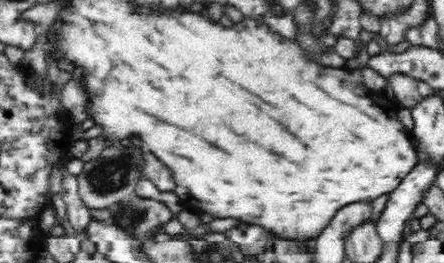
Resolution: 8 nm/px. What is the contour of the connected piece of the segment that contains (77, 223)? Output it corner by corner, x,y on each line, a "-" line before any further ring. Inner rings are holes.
69,173
66,174
65,178
63,178
62,197
67,205
67,220
74,230
80,232
78,237
82,241
87,239
87,235
84,233
89,220
91,220
91,214
89,213
89,207
85,206
85,203
81,200
77,189
77,178

